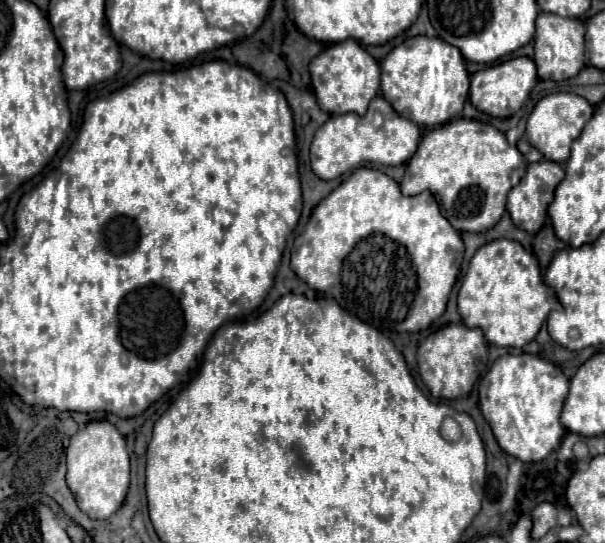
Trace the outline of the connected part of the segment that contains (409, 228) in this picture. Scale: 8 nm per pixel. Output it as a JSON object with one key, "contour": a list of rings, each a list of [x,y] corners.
{"contour":[[[357,168],[313,210],[303,234],[293,242],[291,268],[309,288],[335,298],[343,310],[363,322],[381,330],[419,332],[445,312],[463,252],[461,234],[441,214],[431,192],[403,196],[399,184],[383,172]]]}

